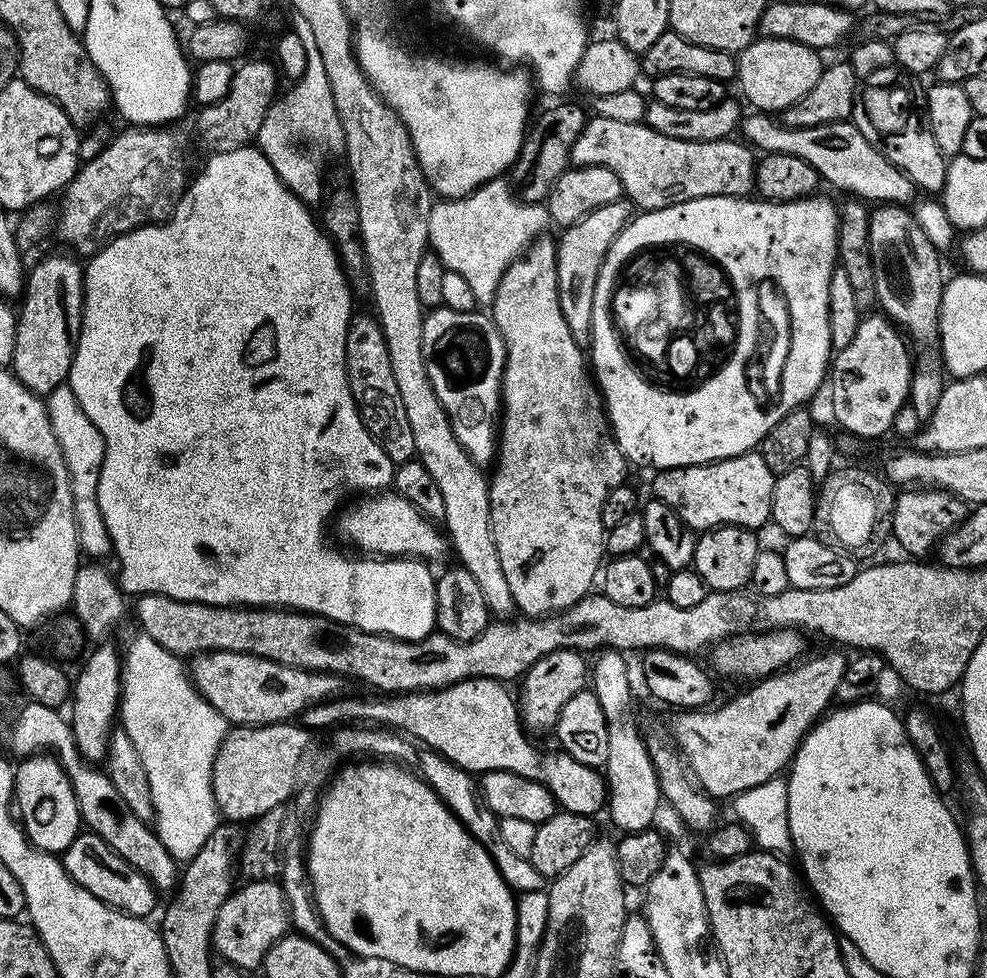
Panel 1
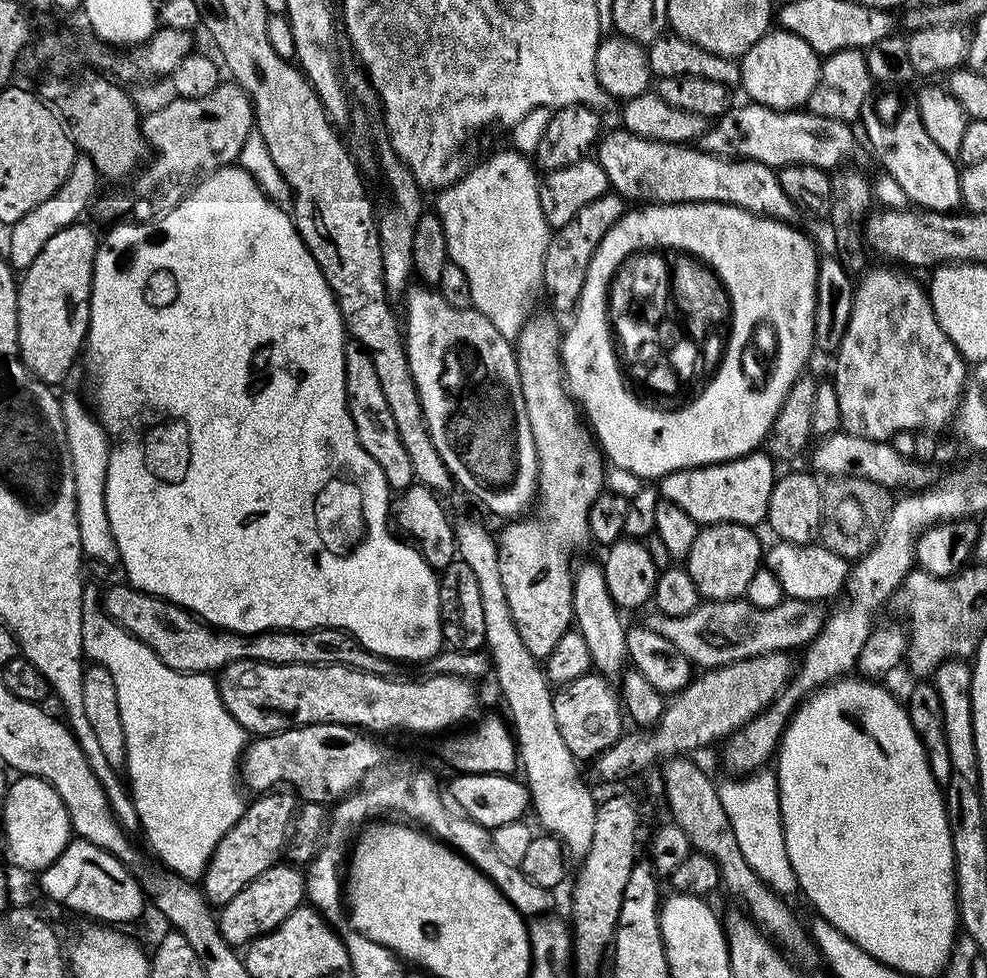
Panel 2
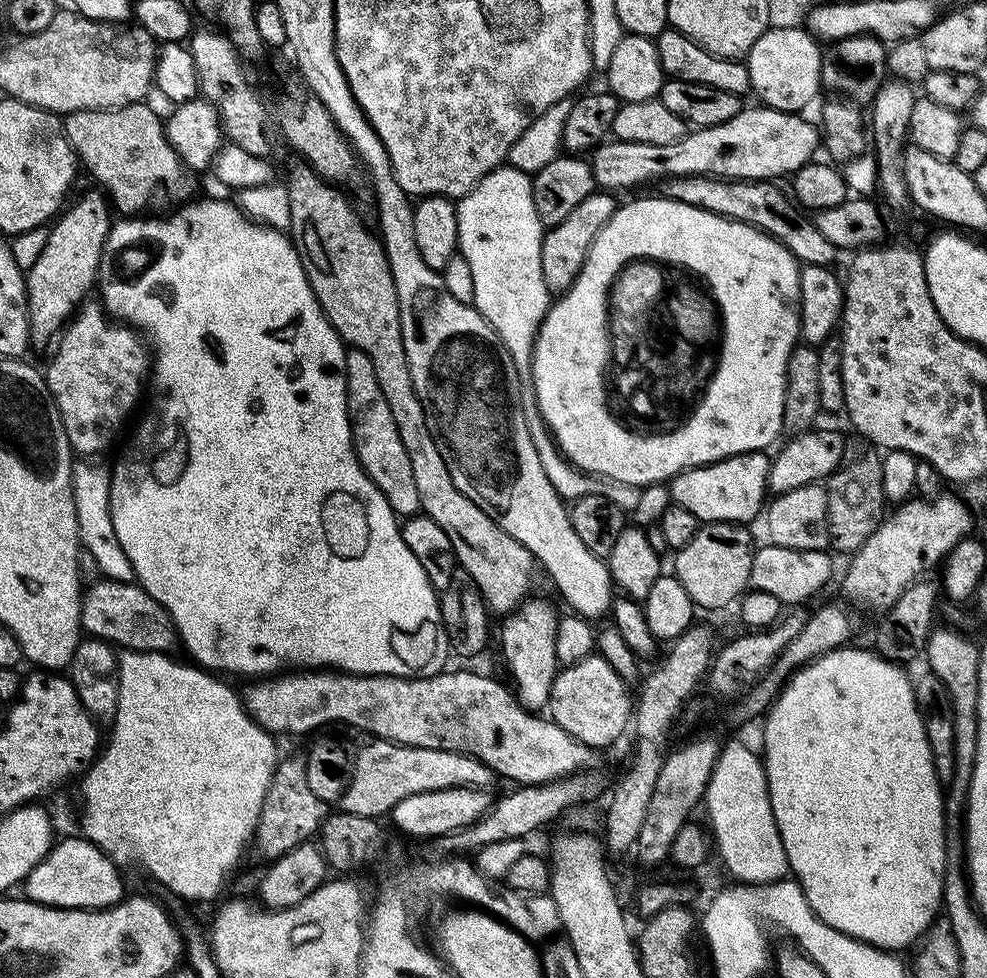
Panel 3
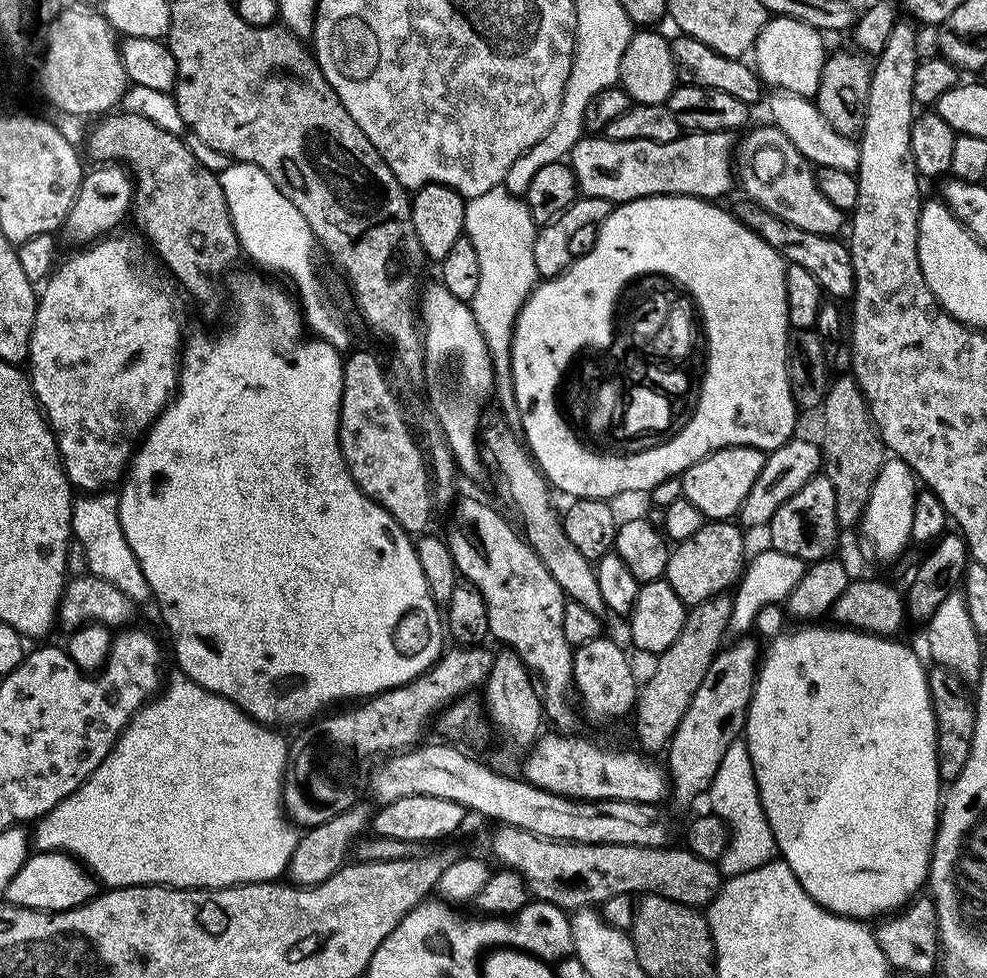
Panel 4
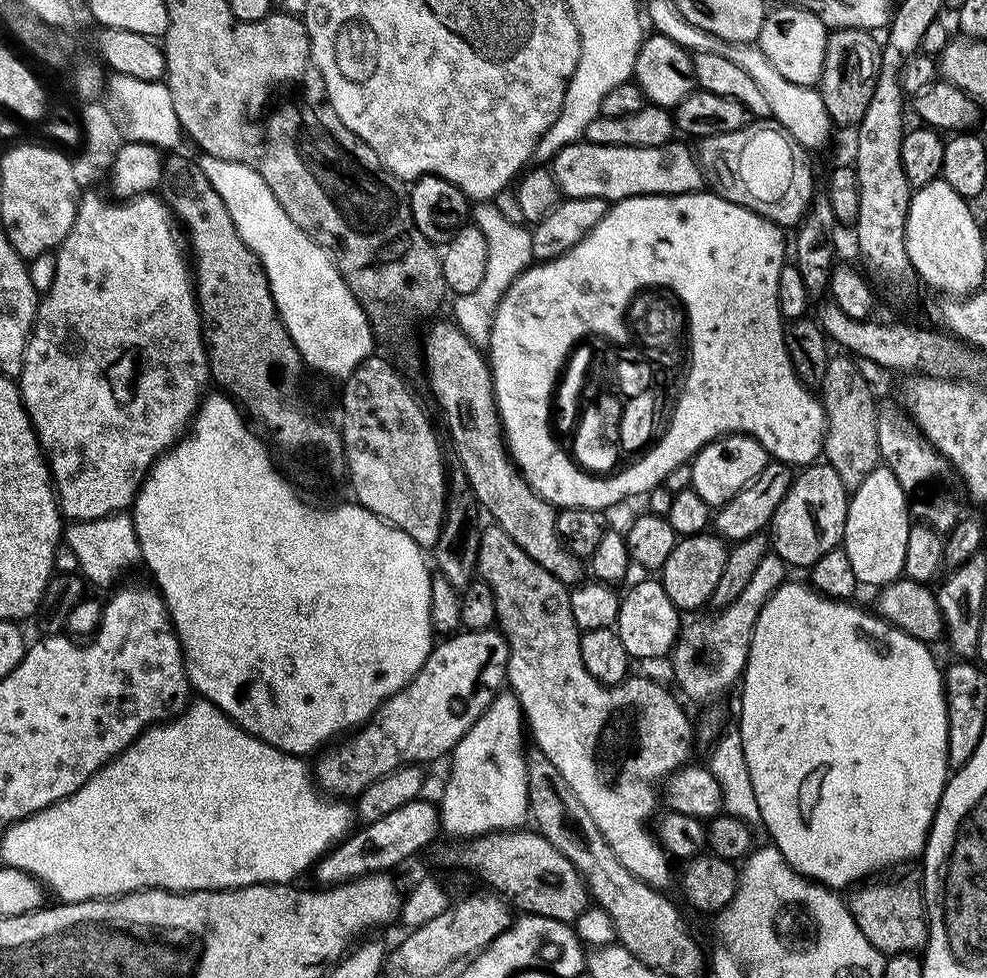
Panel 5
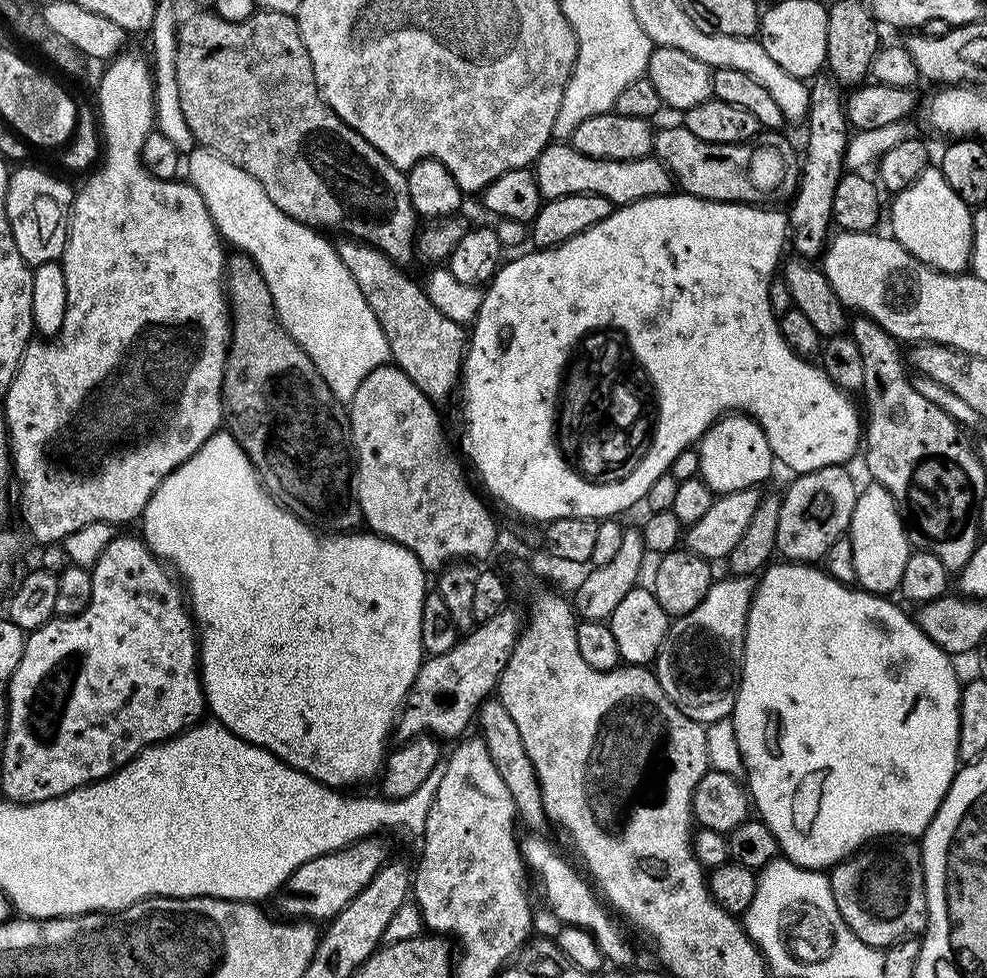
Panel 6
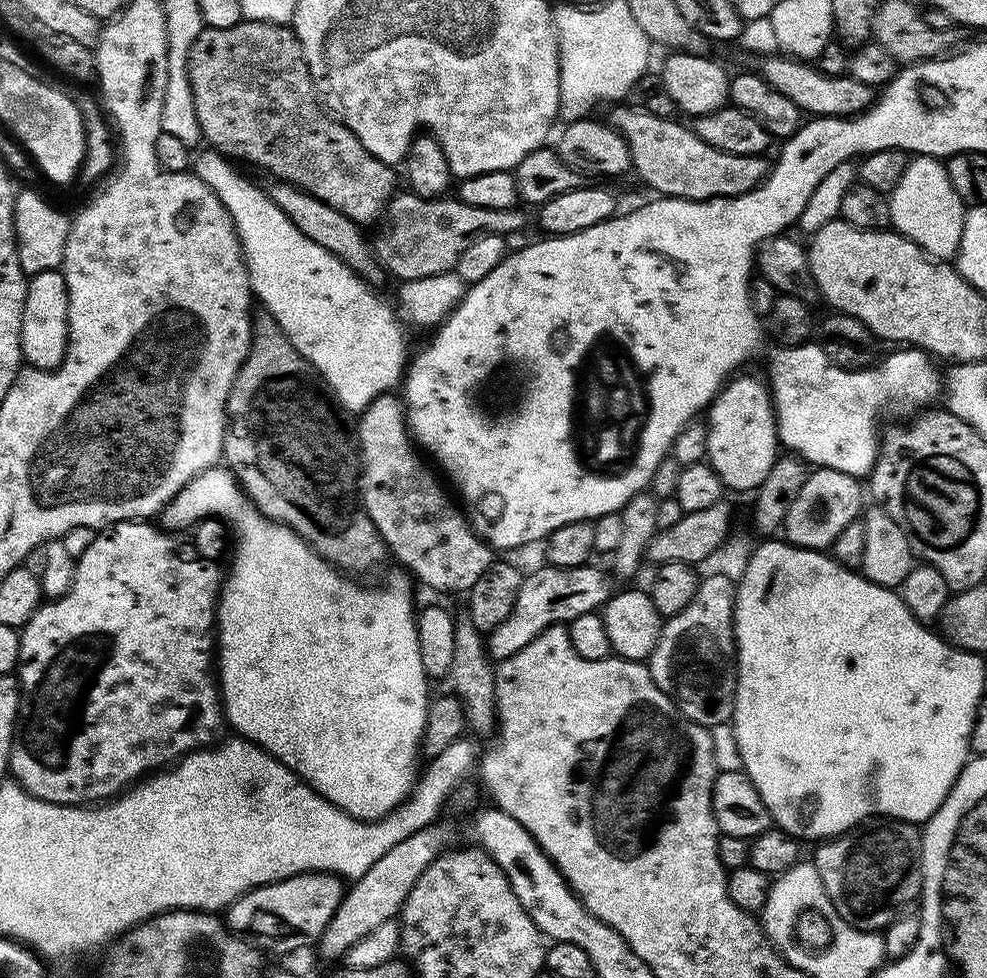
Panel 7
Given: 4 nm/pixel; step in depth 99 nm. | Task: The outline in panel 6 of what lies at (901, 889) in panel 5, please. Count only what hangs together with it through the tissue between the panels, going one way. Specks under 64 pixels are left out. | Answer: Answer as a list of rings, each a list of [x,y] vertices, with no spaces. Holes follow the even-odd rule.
[[[888,838],[883,842],[865,846],[853,852],[848,859],[835,864],[827,873],[830,890],[834,894],[834,906],[838,914],[866,942],[866,946],[881,950],[899,944],[901,940],[916,938],[928,927],[928,903],[924,885],[924,854],[921,845],[912,838]]]

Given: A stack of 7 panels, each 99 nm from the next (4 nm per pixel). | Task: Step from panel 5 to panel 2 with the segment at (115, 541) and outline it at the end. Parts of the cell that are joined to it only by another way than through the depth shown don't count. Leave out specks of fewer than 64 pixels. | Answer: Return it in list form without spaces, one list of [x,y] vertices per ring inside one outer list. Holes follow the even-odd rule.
[[[63,393],[60,396],[62,422],[66,426],[66,442],[70,450],[70,462],[74,474],[74,498],[78,518],[78,538],[80,550],[85,557],[97,560],[100,564],[120,564],[118,542],[114,542],[114,530],[110,530],[110,514],[106,514],[106,474],[112,453],[108,433],[99,419],[75,396]]]

